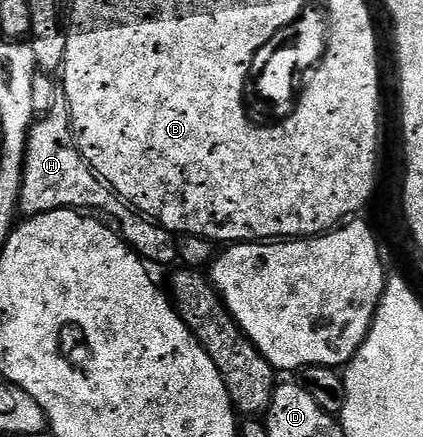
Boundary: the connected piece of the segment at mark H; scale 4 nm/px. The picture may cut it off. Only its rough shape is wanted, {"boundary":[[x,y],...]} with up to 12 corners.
{"boundary":[[70,109],[30,130],[18,213],[97,212],[147,263],[175,235],[139,214],[78,151]]}

